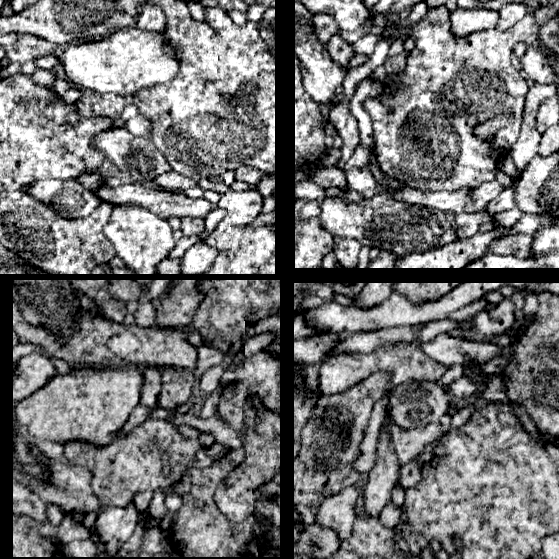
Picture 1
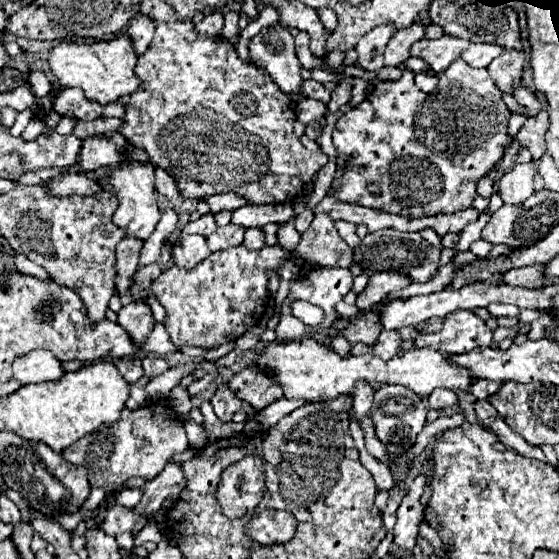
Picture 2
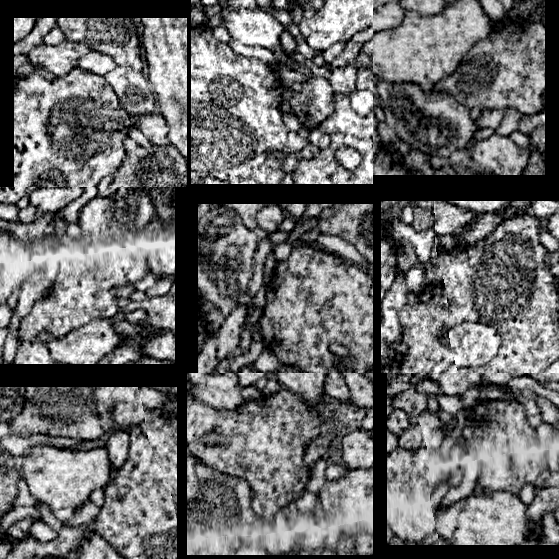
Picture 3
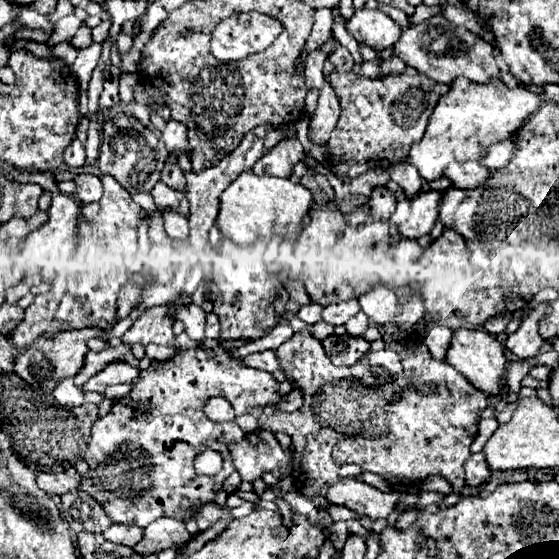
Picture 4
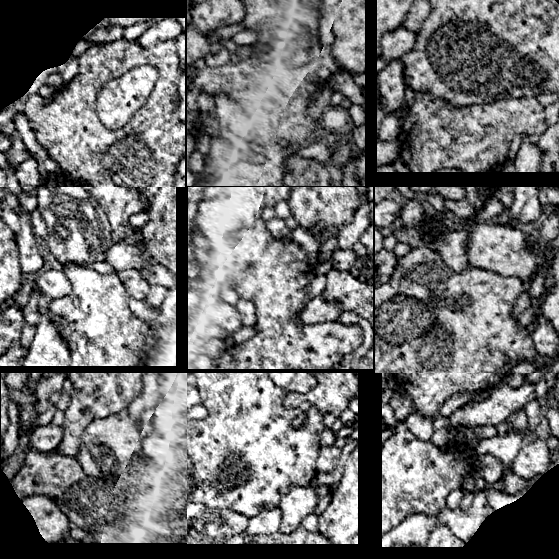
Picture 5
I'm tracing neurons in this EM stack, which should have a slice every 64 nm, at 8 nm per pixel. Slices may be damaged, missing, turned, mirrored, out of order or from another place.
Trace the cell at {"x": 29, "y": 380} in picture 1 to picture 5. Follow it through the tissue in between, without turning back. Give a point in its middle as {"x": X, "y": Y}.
{"x": 393, "y": 43}

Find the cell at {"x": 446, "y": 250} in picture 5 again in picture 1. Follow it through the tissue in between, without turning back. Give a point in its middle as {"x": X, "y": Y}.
{"x": 172, "y": 181}

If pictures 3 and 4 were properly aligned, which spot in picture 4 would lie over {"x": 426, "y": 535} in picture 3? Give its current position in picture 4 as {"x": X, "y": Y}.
{"x": 318, "y": 217}

